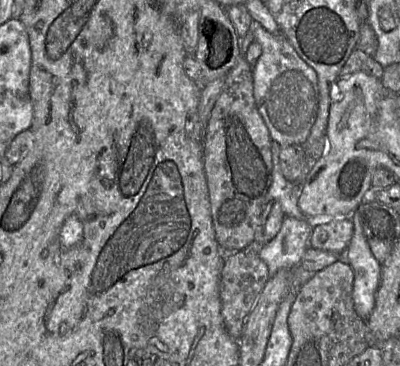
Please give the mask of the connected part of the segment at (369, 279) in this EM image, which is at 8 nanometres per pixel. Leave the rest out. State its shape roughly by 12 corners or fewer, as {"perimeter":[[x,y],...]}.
{"perimeter":[[358,212],[343,258],[354,271],[354,309],[367,319],[382,266],[371,252]]}

